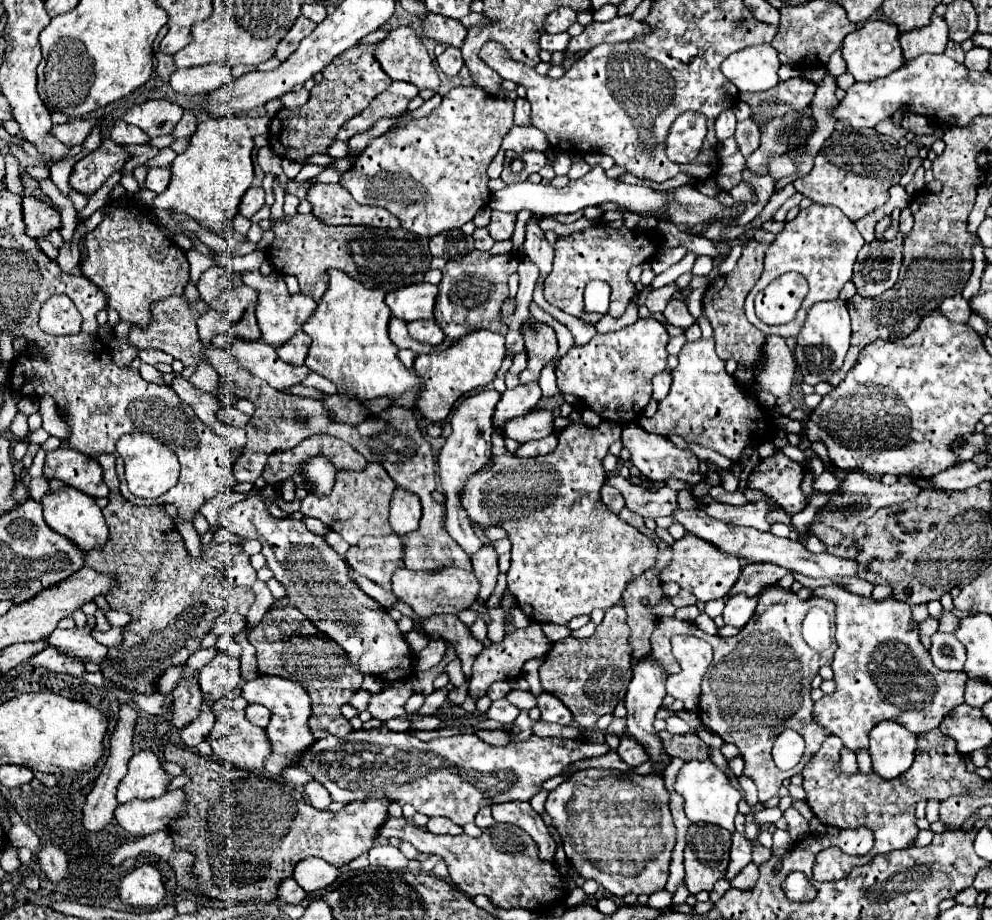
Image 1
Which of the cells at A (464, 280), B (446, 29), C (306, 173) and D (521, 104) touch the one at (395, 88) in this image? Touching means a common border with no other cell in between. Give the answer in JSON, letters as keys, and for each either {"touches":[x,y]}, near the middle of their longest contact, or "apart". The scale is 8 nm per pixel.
{"A":"apart","B":"apart","C":"apart","D":"apart"}

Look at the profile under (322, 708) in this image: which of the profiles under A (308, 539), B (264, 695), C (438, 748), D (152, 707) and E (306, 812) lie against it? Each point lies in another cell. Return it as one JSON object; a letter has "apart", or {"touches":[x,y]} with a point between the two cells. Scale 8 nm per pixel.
{"A":{"touches":[323,632]},"B":{"touches":[304,690]},"C":{"touches":[336,735]},"D":"apart","E":"apart"}

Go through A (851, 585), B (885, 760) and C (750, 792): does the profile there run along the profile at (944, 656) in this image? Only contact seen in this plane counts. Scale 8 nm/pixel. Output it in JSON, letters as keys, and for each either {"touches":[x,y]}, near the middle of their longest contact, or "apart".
{"A":"apart","B":"apart","C":"apart"}

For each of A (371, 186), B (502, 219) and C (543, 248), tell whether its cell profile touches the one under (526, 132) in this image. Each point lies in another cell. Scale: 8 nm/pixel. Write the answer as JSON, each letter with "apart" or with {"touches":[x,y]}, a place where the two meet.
{"A":{"touches":[505,134]},"B":"apart","C":"apart"}

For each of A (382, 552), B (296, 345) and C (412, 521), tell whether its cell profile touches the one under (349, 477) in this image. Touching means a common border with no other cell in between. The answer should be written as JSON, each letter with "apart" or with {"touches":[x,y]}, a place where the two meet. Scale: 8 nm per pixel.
{"A":{"touches":[384,535]},"B":"apart","C":{"touches":[389,511]}}

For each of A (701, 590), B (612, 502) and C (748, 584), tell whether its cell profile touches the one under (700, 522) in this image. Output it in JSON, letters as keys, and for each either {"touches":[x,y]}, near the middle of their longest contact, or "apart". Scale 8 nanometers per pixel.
{"A":{"touches":[715,545]},"B":"apart","C":{"touches":[769,563]}}

